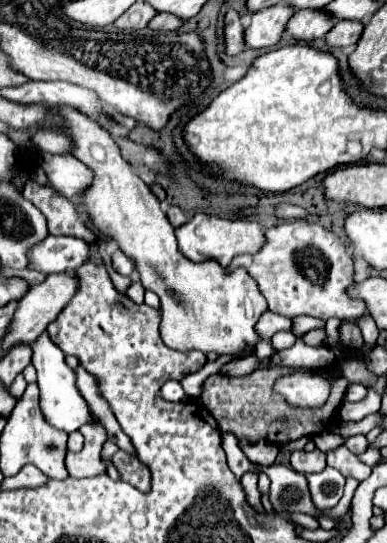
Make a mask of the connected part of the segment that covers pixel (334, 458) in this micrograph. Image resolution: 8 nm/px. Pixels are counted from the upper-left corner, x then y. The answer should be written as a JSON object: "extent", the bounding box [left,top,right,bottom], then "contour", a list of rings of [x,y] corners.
{"extent":[327,445,371,481],"contour":[[[339,445],[331,451],[327,451],[327,465],[341,471],[345,477],[355,477],[357,481],[363,481],[369,477],[371,467],[363,465],[357,455],[353,455],[345,445]]]}

